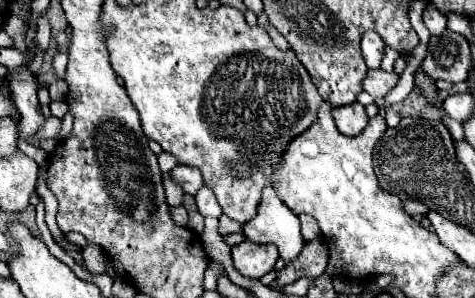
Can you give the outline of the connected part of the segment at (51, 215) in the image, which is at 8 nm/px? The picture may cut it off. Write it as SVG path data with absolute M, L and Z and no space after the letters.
M43 167L39 169L36 183L36 193L42 198L45 204L45 222L55 241L60 243L64 239L64 234L59 230L55 219L58 209L58 201L46 185L46 171L47 169Z

